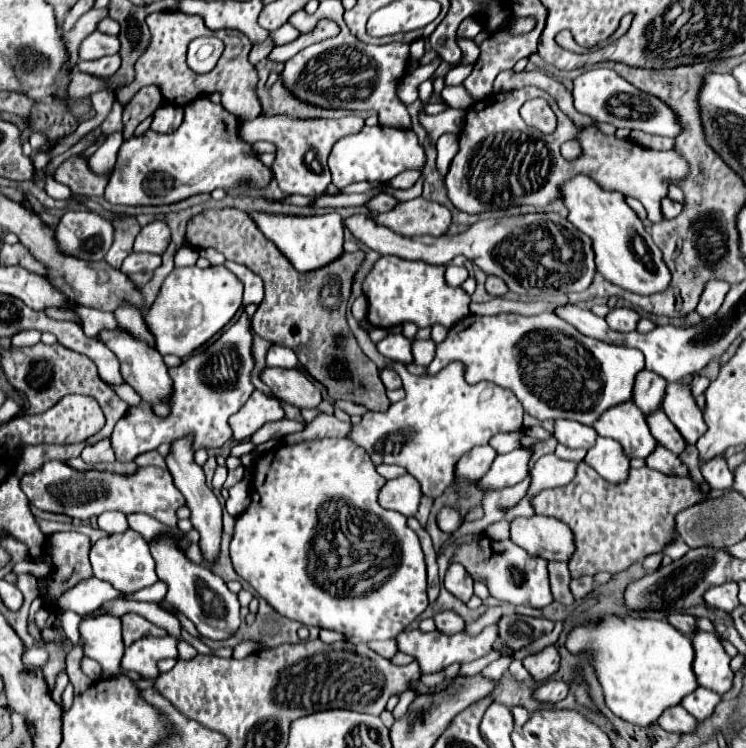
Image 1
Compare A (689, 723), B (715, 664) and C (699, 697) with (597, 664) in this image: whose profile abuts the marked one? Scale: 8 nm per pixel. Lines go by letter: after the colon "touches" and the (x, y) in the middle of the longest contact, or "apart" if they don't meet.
A: touches (665, 710)
B: touches (692, 662)
C: touches (687, 694)

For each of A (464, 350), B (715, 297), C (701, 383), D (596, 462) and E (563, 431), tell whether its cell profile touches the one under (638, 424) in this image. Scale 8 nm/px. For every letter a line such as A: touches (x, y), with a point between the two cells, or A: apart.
A: touches (608, 408)
B: apart
C: apart
D: touches (617, 442)
E: touches (595, 430)

